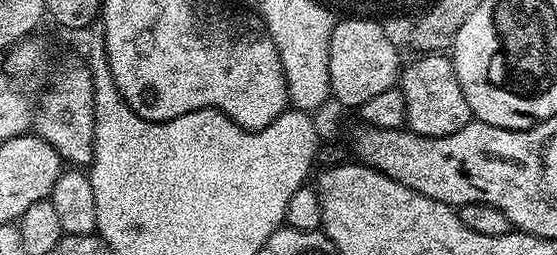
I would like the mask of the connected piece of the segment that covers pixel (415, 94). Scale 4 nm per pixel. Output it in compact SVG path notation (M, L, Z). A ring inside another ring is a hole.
M427 53L415 56L410 66L400 73L400 88L406 104L405 128L416 135L443 137L460 131L460 127L472 120L468 99L460 91L460 79L456 79L453 60L442 53Z

